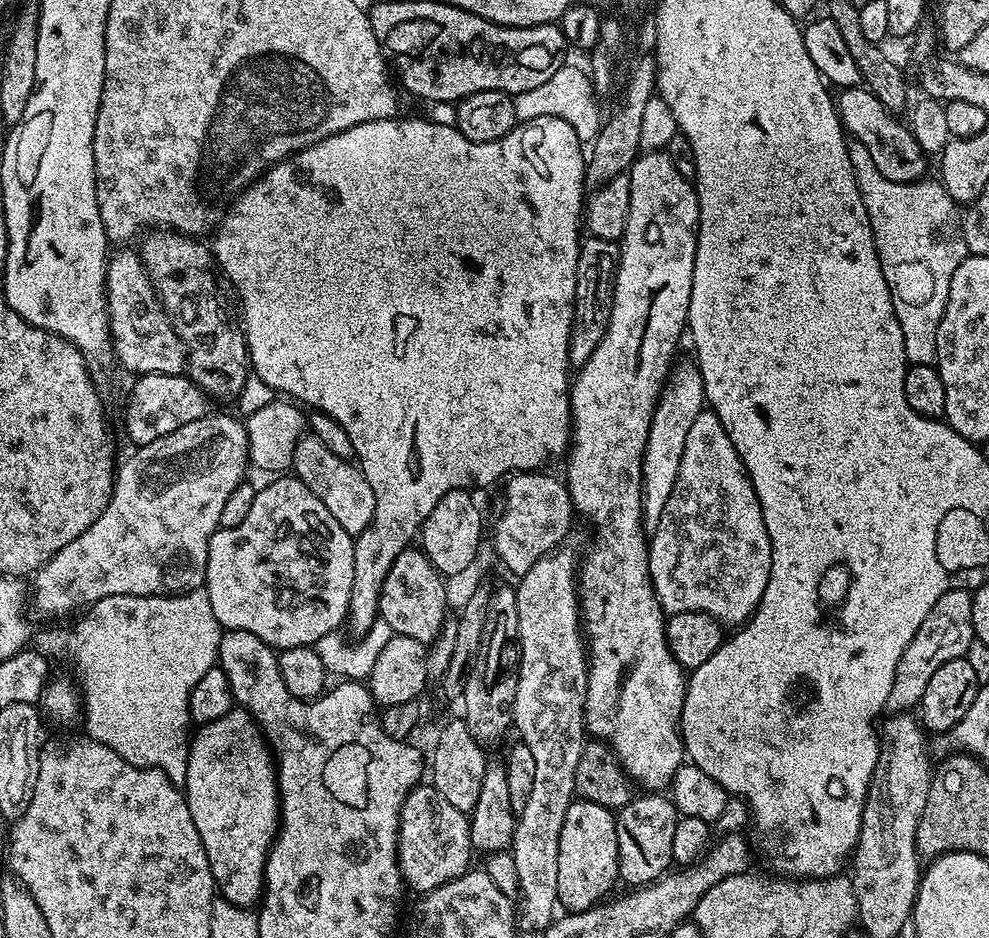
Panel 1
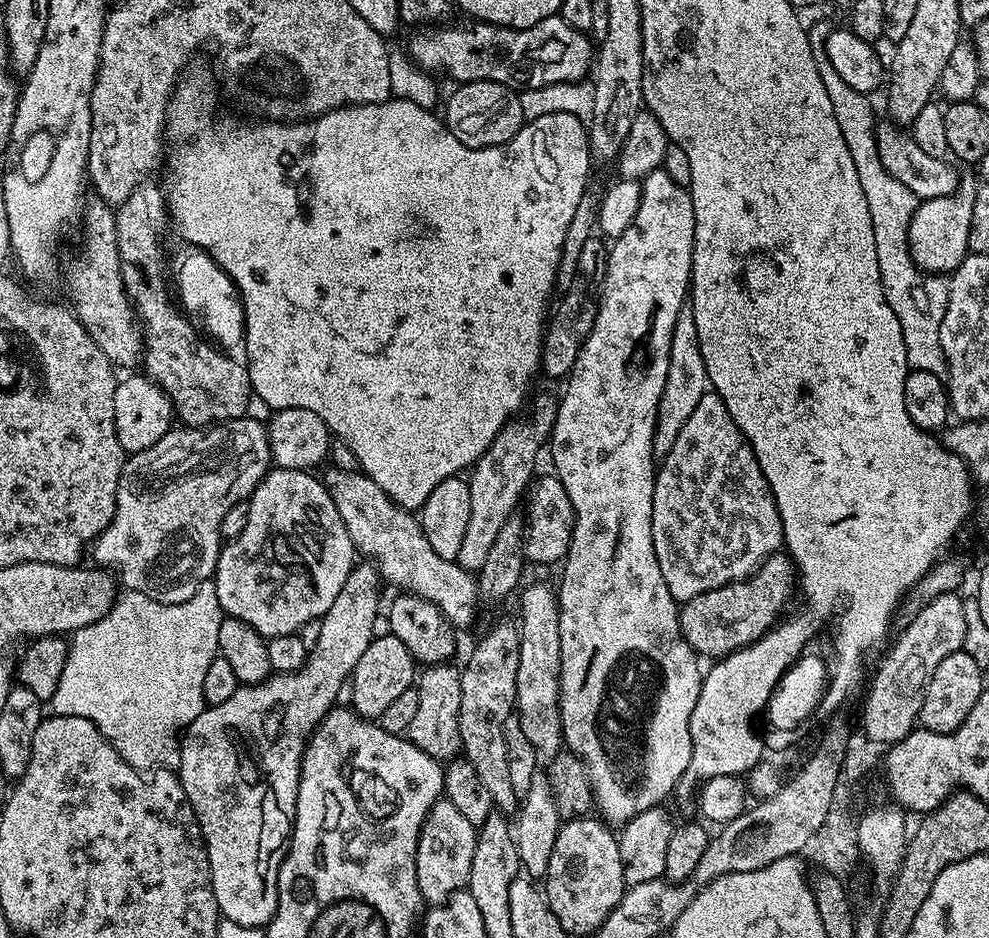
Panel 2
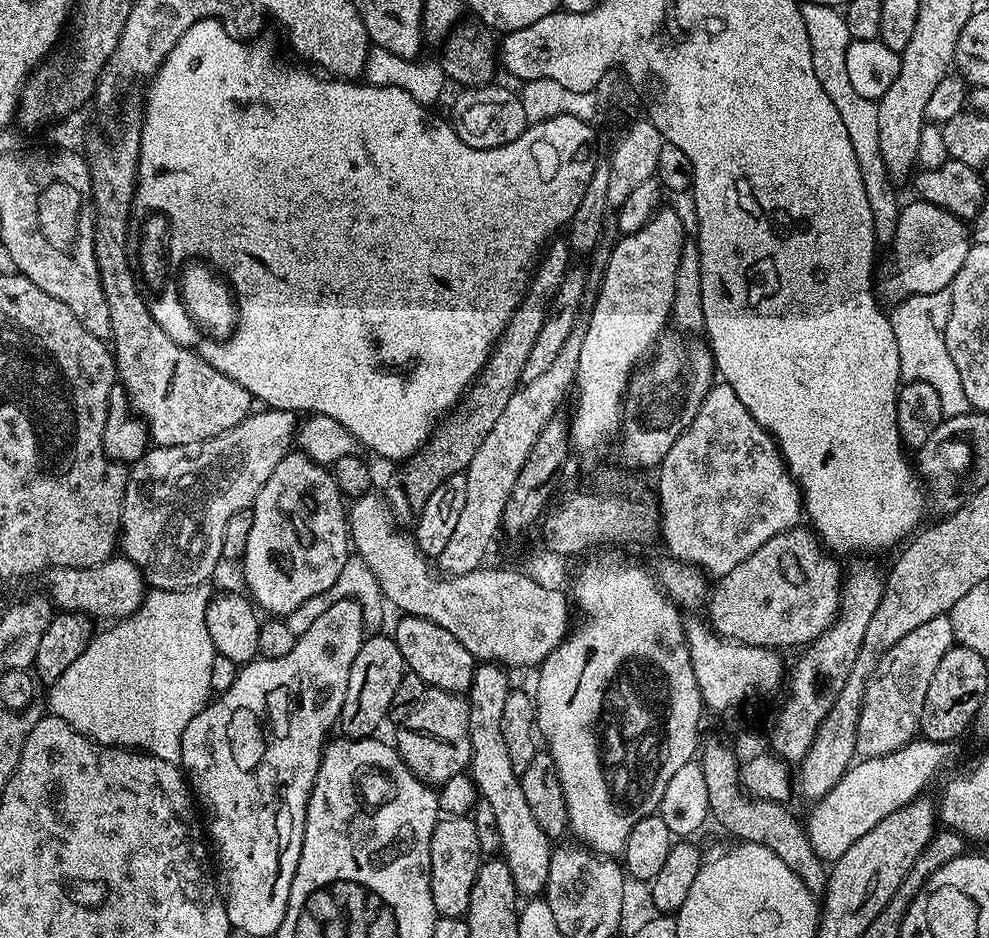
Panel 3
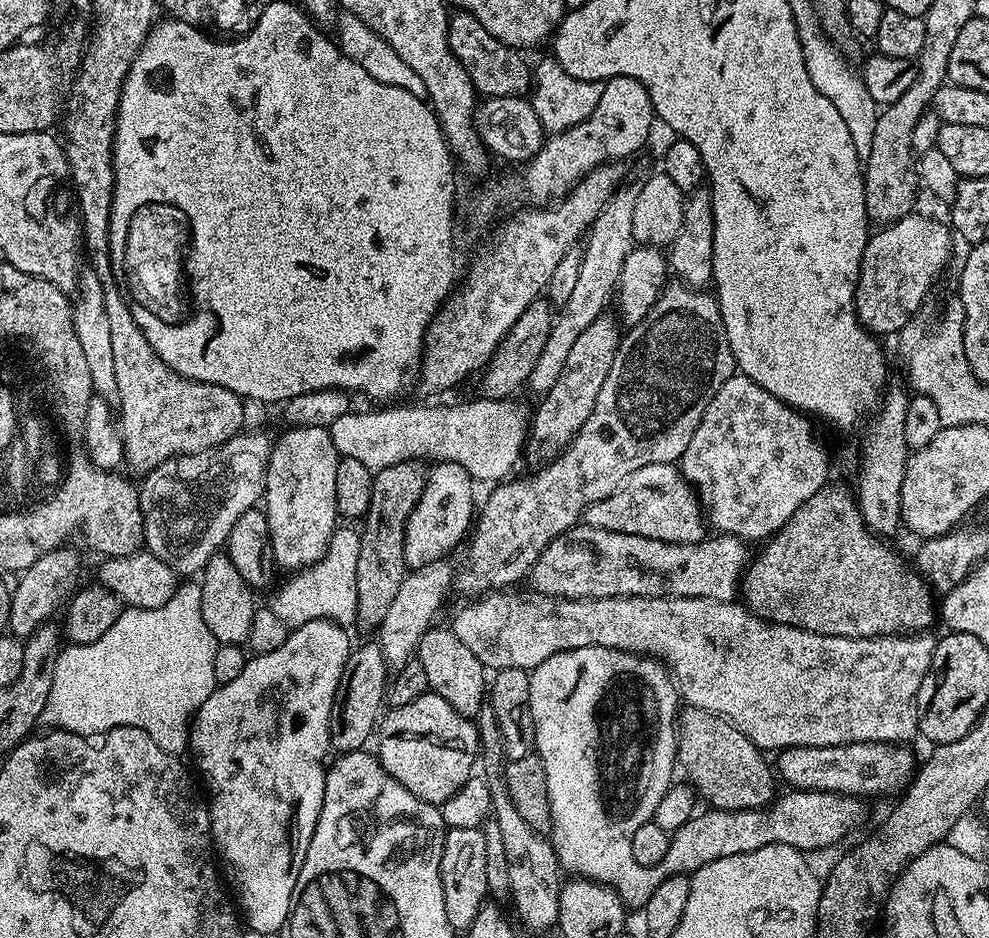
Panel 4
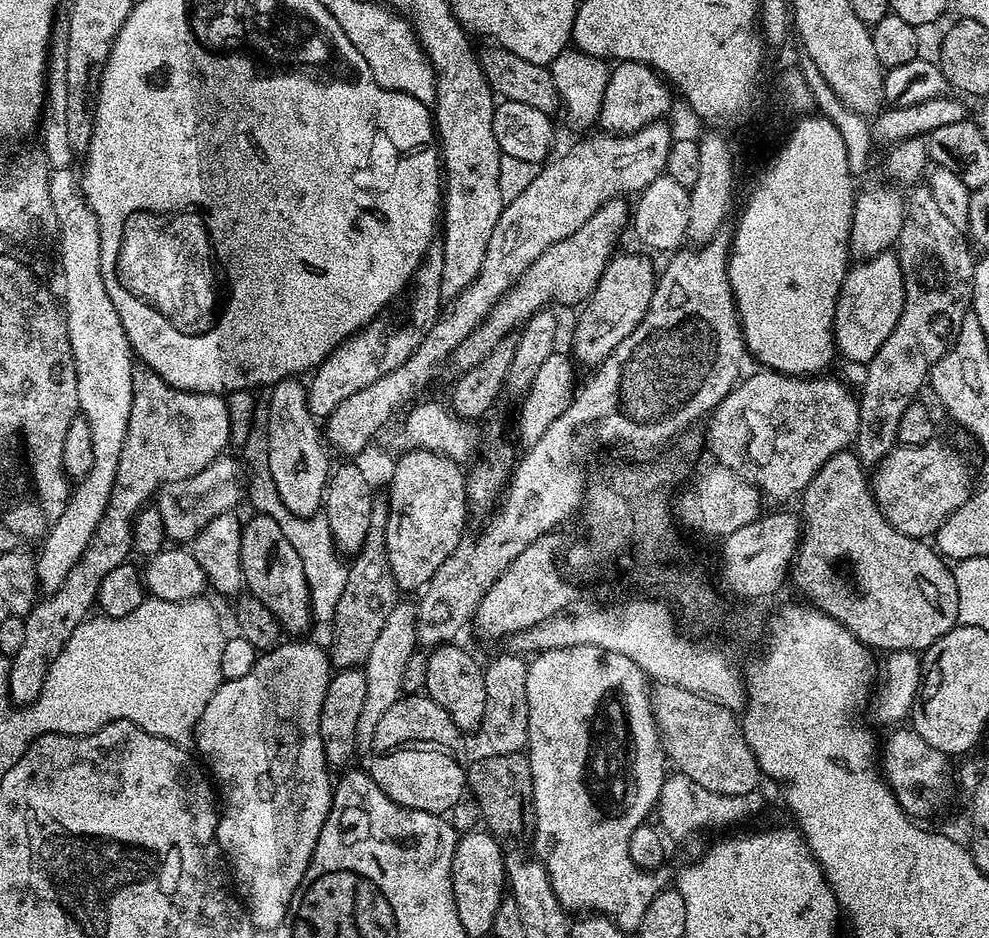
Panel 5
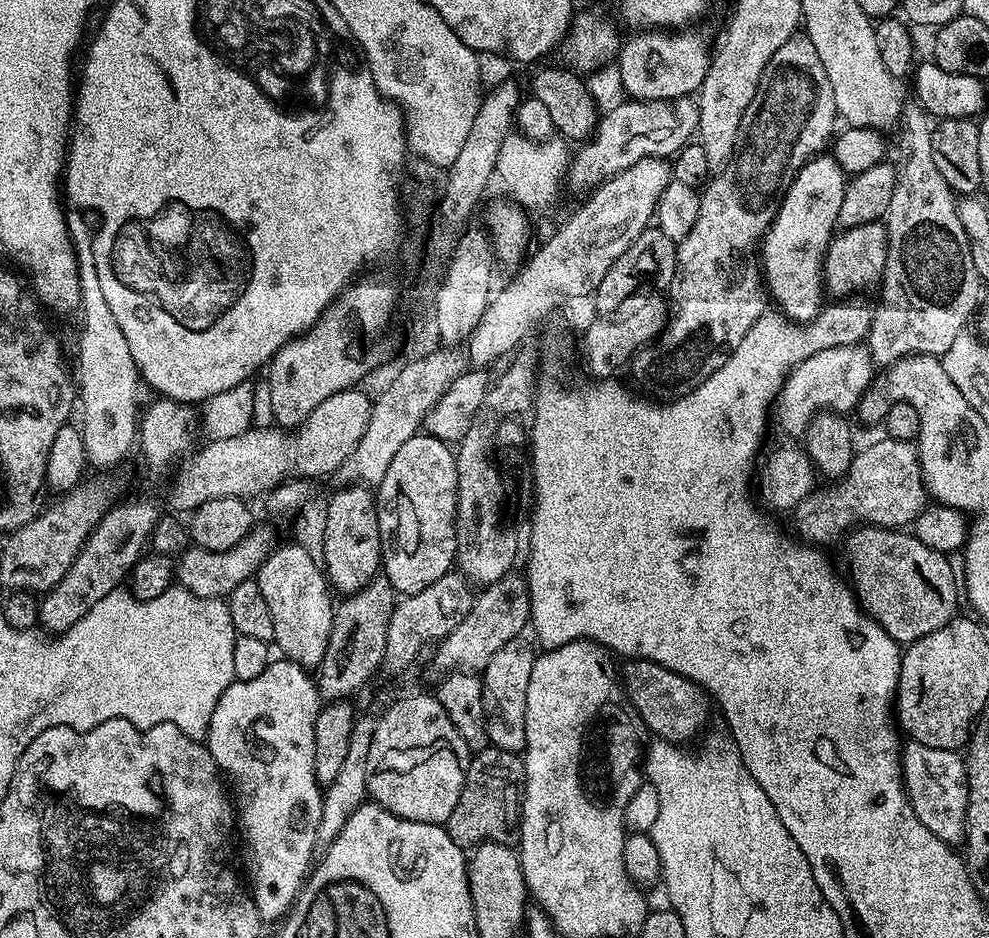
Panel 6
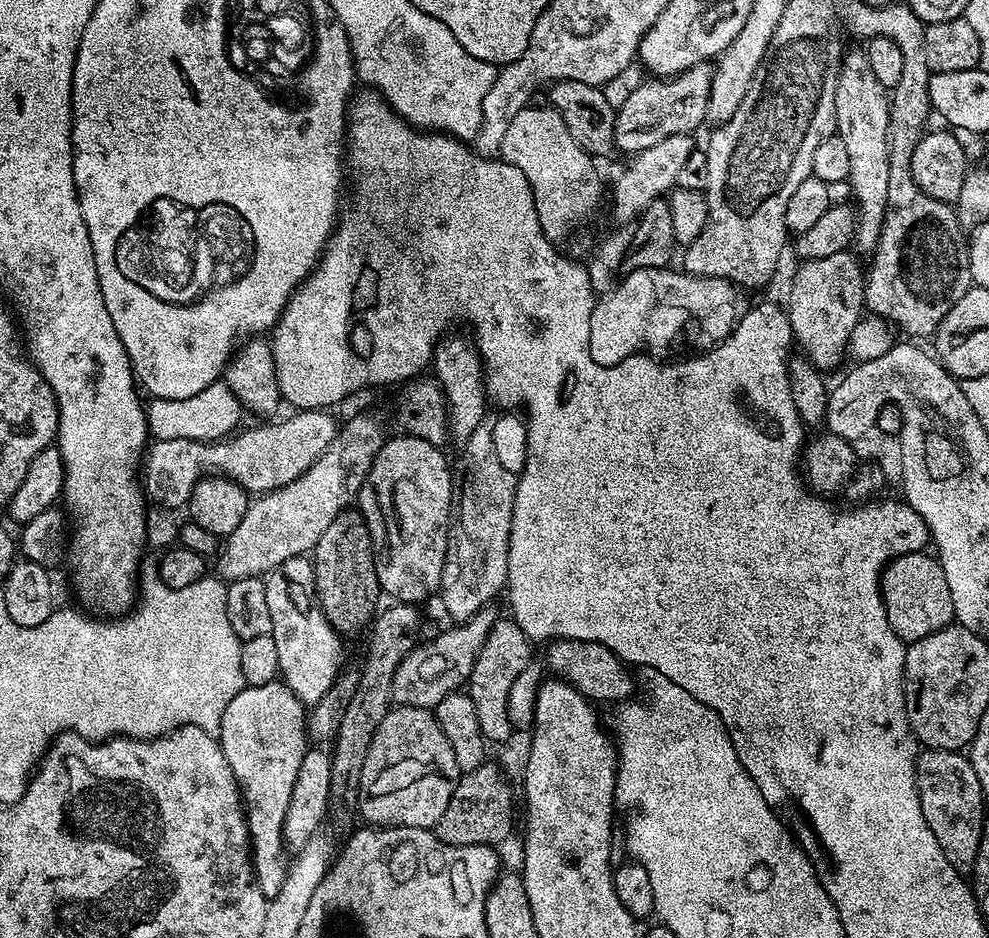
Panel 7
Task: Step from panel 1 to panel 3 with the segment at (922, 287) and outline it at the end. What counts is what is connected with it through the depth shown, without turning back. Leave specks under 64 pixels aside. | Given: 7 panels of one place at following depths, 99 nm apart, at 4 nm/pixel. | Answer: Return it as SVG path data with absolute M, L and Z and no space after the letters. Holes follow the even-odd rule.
M819 2L801 3L800 9L802 10L802 22L806 24L806 34L810 34L810 54L814 58L814 74L818 74L818 82L822 82L822 90L826 90L826 94L830 94L830 102L834 102L834 107L846 126L846 134L850 134L850 142L854 145L854 155L858 158L858 170L862 170L862 182L866 186L866 198L870 198L876 239L881 245L891 245L896 233L896 223L900 217L902 200L896 197L896 192L892 189L894 181L888 175L886 164L882 162L882 150L878 150L878 106L876 101L862 98L862 94L858 94L858 90L854 90L853 84L850 83L846 70L846 50L851 46L853 39L850 30L846 30L843 11L840 8L822 6ZM945 290L934 294L918 294L899 301L896 309L891 309L890 319L894 326L894 338L898 338L898 358L900 359L901 381L921 380L930 382L942 401L945 417L961 416L969 411L966 390L962 390L962 378L958 378L958 366L946 350L946 322L952 309L951 291Z

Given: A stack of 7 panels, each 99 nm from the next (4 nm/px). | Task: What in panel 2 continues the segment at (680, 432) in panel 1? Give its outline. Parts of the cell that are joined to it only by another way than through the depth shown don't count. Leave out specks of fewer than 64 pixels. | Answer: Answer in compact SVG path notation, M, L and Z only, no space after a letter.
M686 306L678 314L678 322L674 322L674 334L670 338L670 366L666 370L666 386L658 402L656 433L652 439L652 451L657 457L663 458L670 450L670 446L674 446L678 430L686 426L686 418L694 414L694 406L702 402L702 398L710 391L711 386L710 378L706 374L706 362L702 362L698 326L694 326L691 307Z

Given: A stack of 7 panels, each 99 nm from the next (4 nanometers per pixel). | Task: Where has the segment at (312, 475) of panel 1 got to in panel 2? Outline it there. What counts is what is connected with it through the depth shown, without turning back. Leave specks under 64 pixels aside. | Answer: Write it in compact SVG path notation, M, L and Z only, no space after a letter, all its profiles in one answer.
M333 467L327 471L322 476L324 485L330 498L334 498L334 506L338 506L338 514L342 514L346 534L350 534L357 553L374 562L381 577L387 583L389 580L396 590L407 590L434 602L449 624L457 629L466 627L476 616L477 577L455 560L439 556L430 542L426 542L419 519L411 511L396 505L378 482L361 471L347 472Z

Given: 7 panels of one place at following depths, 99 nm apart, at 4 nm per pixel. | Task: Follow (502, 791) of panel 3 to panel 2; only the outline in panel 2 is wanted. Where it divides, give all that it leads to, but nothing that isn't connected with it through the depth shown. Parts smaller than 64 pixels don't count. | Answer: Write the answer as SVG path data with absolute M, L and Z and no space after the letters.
M504 620L496 624L476 644L468 665L462 668L461 706L458 726L461 734L463 759L469 760L478 770L478 778L490 790L492 803L499 811L512 814L517 811L518 797L510 783L510 769L506 762L506 738L504 727L514 715L516 683L518 682L518 654L520 653L520 629L515 623Z

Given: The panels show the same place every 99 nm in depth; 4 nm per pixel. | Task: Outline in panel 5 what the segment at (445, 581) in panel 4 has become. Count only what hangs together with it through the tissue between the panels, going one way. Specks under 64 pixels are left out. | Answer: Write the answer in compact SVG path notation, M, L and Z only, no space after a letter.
M405 600L398 601L365 660L363 671L366 674L366 701L358 718L355 738L359 753L366 754L371 751L381 718L403 695L404 673L408 661L418 648L417 613L417 607L413 603L411 605Z

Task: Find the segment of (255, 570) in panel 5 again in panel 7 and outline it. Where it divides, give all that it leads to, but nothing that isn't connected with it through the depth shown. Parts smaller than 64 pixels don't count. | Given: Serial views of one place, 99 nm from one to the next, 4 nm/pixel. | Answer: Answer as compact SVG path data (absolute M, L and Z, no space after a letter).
M304 556L290 558L266 583L266 606L270 606L270 622L274 646L278 646L278 666L282 673L283 683L300 699L301 704L313 706L322 701L326 692L334 687L339 679L344 664L344 648L340 645L341 633L330 626L320 609L320 600L316 596L316 570L311 563L307 564Z

